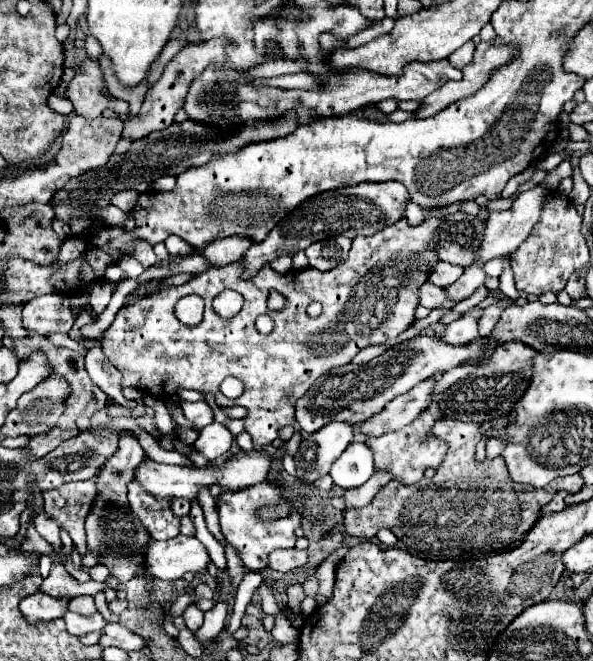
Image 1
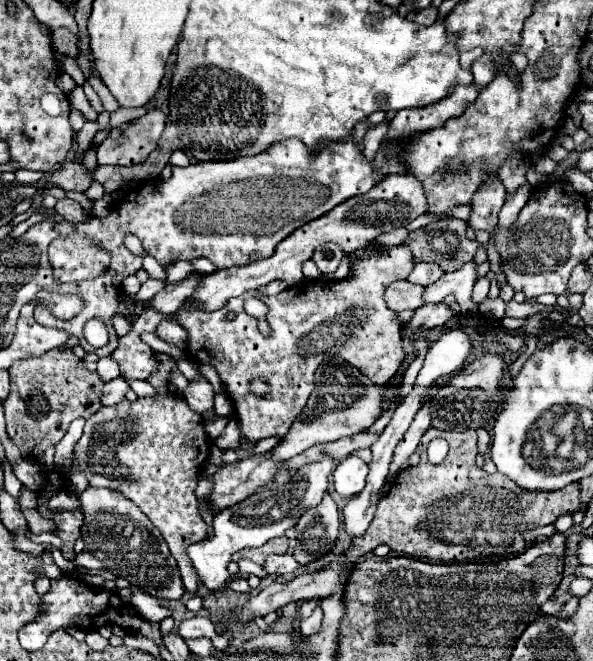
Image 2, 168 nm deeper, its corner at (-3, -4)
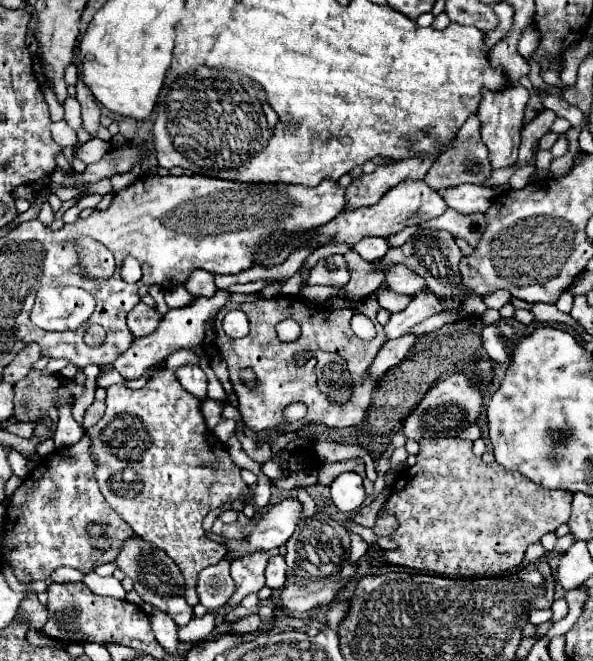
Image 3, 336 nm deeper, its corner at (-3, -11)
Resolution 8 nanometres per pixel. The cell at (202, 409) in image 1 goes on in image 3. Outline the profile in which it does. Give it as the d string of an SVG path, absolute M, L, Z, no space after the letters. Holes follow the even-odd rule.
M186 365L186 367L180 367L176 371L176 377L180 381L180 385L190 393L194 395L196 399L204 401L208 395L206 395L206 387L208 387L208 379L206 379L206 373L202 371L202 367L198 365Z

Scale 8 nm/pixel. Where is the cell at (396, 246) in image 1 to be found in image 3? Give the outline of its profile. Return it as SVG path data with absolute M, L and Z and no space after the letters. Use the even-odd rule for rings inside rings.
M376 291L370 293L360 307L352 309L352 307L344 307L344 309L332 309L326 305L314 305L310 303L310 307L306 305L304 299L300 297L274 297L274 299L258 299L256 303L228 303L214 321L214 345L218 347L220 357L226 361L228 365L228 373L230 373L230 381L234 385L234 393L238 397L240 403L240 415L246 423L248 429L252 431L262 431L262 429L276 429L276 431L284 431L284 433L296 433L300 431L304 425L308 423L324 423L328 427L352 427L352 425L360 425L366 419L368 407L370 407L370 397L372 391L378 387L380 377L366 377L374 357L378 355L380 347L388 341L384 335L384 327L380 323L376 323L376 313L378 313L380 305L376 299ZM232 309L240 309L246 313L248 321L250 321L250 333L242 339L230 339L224 331L222 331L222 319L228 311ZM354 313L364 313L368 315L374 325L378 335L372 341L362 341L358 339L352 329L350 329L350 319ZM284 319L294 319L300 329L302 335L292 341L292 343L282 343L276 337L276 325ZM314 351L330 351L330 353L338 353L346 363L348 363L348 371L352 375L352 385L354 385L354 393L346 403L336 403L330 397L326 397L324 393L320 393L318 385L316 385L316 375L314 375L314 365L316 365L316 357L312 355L304 365L298 365L294 355L298 353L314 353ZM246 367L250 367L256 375L256 387L248 387L246 383L242 383L240 379L240 371L244 371ZM294 401L302 401L304 405L308 405L308 415L294 423L294 425L286 425L282 423L282 411L288 403Z

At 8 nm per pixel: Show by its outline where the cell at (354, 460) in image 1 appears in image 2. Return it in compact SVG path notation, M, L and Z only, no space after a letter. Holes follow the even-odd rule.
M348 456L334 470L334 490L344 498L352 498L364 490L366 476L368 464L356 456Z

